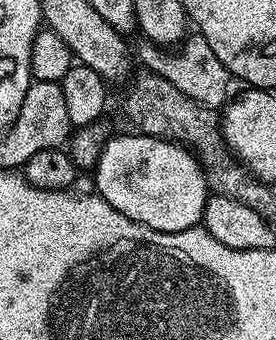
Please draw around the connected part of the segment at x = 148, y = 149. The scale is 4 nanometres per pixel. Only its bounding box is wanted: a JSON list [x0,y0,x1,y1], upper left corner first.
[94,131,210,233]

